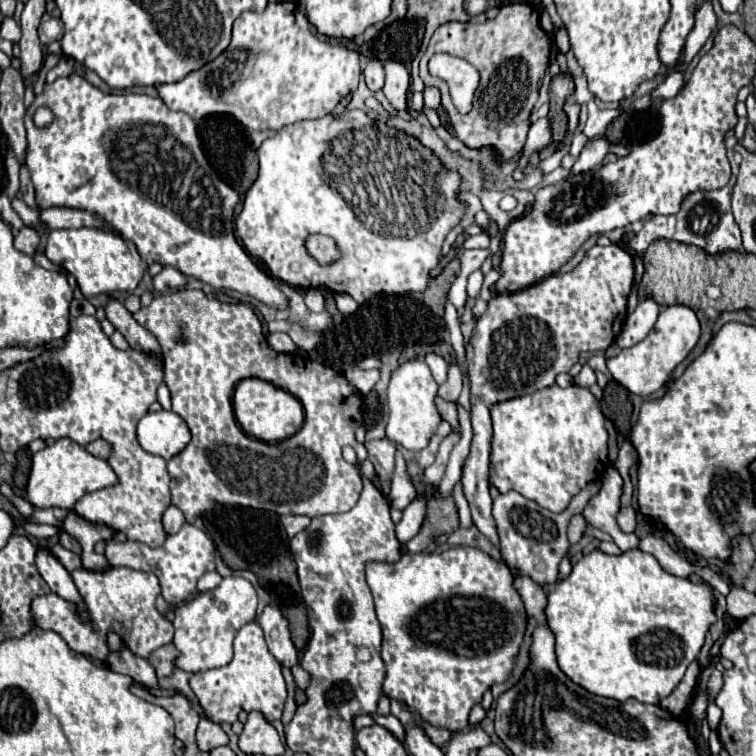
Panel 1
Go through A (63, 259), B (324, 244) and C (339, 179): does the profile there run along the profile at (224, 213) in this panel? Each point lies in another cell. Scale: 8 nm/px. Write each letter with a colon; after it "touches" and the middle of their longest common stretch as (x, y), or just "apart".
A: touches (131, 246)
B: apart
C: touches (241, 243)

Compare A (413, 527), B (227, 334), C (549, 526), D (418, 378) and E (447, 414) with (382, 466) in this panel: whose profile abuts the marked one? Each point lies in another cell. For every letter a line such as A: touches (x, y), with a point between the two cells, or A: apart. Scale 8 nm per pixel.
A: apart
B: touches (366, 450)
C: apart
D: touches (391, 441)
E: apart

